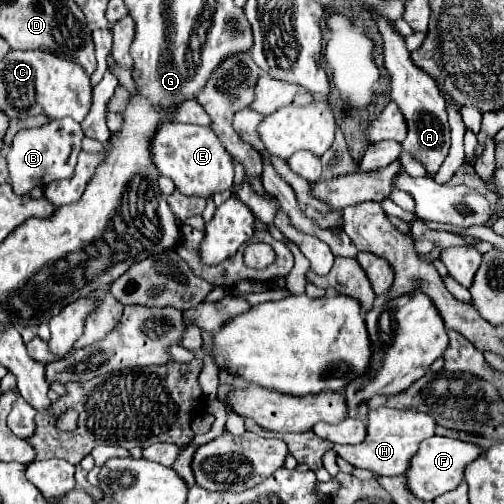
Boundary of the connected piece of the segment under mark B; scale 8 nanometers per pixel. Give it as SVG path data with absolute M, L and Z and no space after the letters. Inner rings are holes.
M72 118L50 120L40 128L20 130L14 136L10 152L6 156L8 170L10 170L10 184L14 186L16 194L28 194L34 186L46 186L52 180L70 178L76 166L76 156L82 146L84 132L78 122Z

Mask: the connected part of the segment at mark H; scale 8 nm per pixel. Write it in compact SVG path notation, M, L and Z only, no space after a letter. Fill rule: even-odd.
M378 408L368 412L368 436L358 446L334 446L334 452L356 468L372 470L378 476L396 476L404 474L410 468L410 460L418 452L422 440L434 436L436 422L430 414L414 412L414 410L398 410L398 408Z

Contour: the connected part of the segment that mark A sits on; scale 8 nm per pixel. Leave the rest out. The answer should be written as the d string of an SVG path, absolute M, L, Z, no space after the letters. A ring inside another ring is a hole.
M378 16L378 30L384 38L384 66L390 72L392 82L392 100L400 106L402 114L408 122L408 136L402 142L404 152L408 152L412 158L418 158L422 162L424 170L430 176L436 176L442 162L448 156L450 150L450 126L444 110L444 98L440 96L440 90L436 82L420 68L416 68L410 60L410 52L404 44L404 38L394 32L386 16Z

